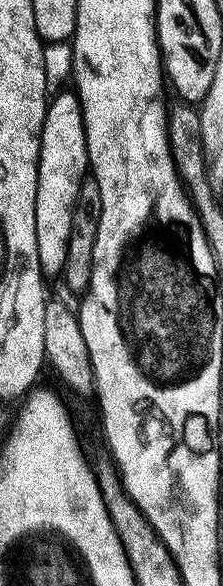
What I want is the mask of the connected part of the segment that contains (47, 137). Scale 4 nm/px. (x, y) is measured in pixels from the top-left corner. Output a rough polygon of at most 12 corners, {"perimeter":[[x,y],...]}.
{"perimeter":[[54,95],[35,202],[41,272],[70,267],[90,171],[81,97]]}

